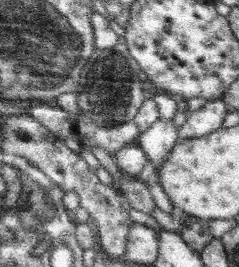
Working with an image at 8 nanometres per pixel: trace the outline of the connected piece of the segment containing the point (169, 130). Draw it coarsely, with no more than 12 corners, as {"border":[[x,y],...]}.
{"border":[[158,120],[138,136],[158,174],[179,140],[175,122]]}

